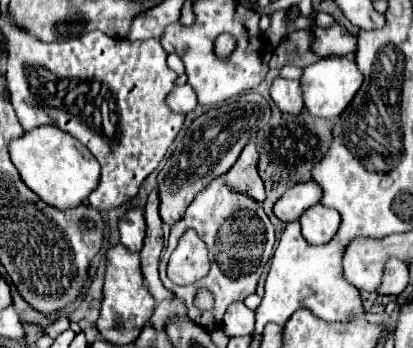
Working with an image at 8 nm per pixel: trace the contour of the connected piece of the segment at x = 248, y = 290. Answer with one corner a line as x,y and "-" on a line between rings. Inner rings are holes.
220,177
214,179
204,191
196,195
196,199
186,209
184,219
170,229
168,247
162,251
160,257
160,279
164,287
170,289
180,299
192,299
198,287
208,287
214,293
214,299
246,299
256,291
260,279
260,267
270,259
272,249
274,249
274,227
264,209
250,197
232,193
226,181
-
186,229
194,229
198,233
198,237
206,243
210,257
214,257
214,261
208,275
202,277
200,281
192,285
176,285
166,277
166,265

